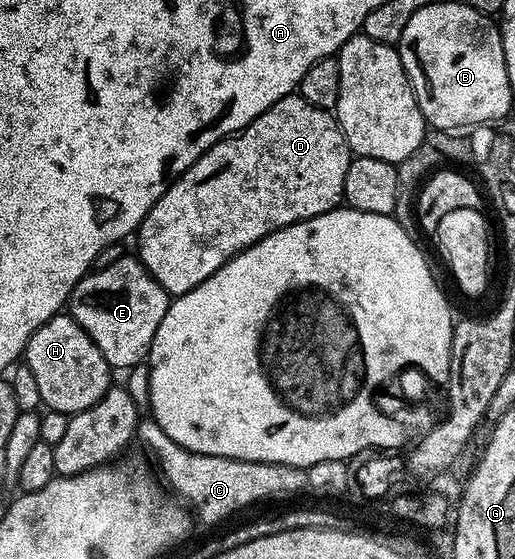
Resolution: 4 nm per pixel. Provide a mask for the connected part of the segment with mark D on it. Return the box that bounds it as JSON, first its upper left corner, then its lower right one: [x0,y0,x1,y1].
[136,93,351,296]

